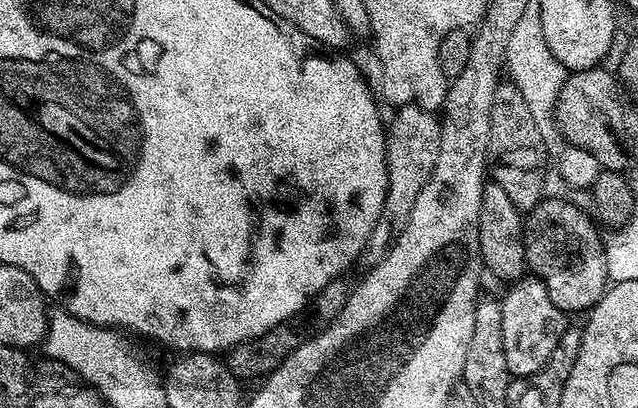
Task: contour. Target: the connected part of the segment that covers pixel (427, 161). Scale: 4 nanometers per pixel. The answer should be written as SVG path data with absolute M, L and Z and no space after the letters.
M416 103L400 106L395 111L396 115L389 119L385 130L387 132L387 192L385 205L379 214L379 224L373 229L367 247L363 250L361 259L367 265L379 263L387 255L387 250L395 244L395 238L405 229L409 221L409 213L413 213L413 205L417 202L417 193L425 189L429 177L433 173L433 165L437 165L437 149L441 149L441 119L434 110L427 110Z

